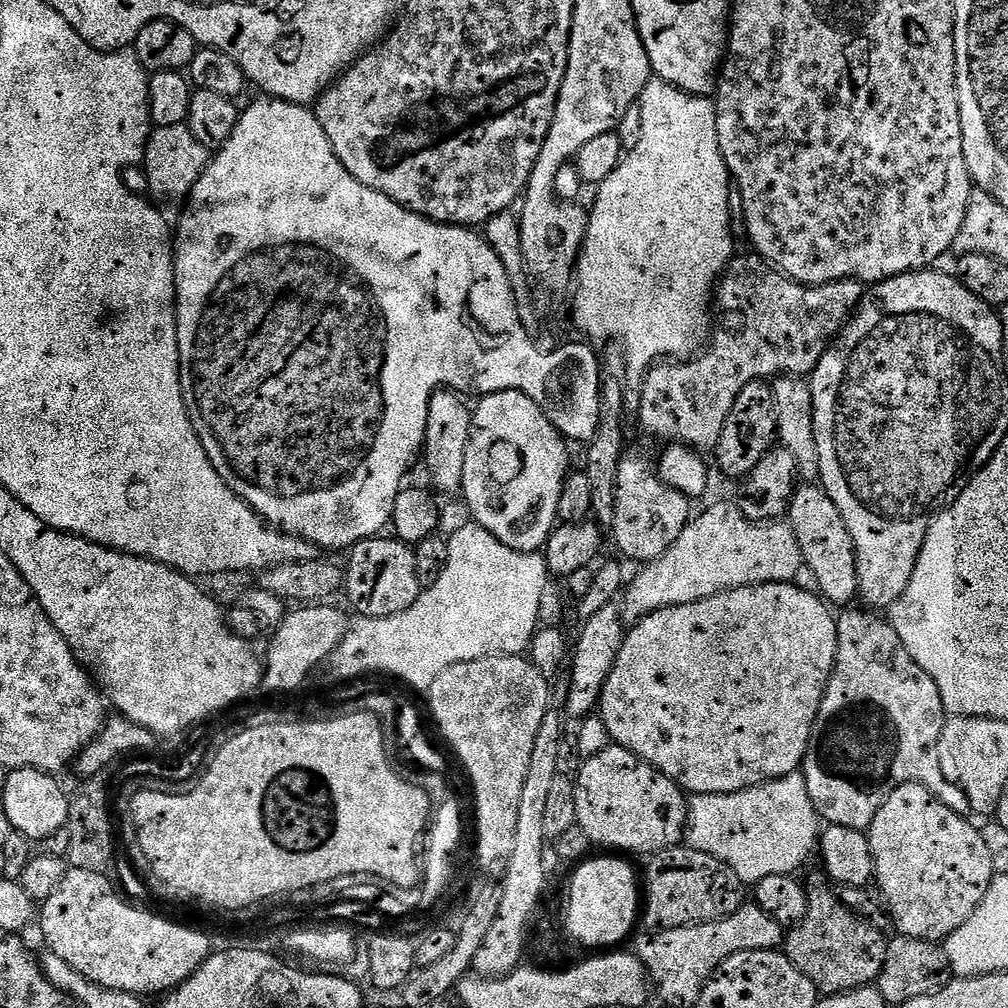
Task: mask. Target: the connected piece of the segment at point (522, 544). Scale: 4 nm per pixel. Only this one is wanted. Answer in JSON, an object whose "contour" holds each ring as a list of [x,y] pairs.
{"contour":[[[502,392],[485,396],[474,408],[474,427],[468,447],[462,455],[462,500],[468,505],[475,523],[489,531],[510,550],[539,553],[547,545],[558,524],[558,502],[562,498],[564,479],[570,471],[568,448],[564,436],[548,420],[545,411],[523,392]]]}

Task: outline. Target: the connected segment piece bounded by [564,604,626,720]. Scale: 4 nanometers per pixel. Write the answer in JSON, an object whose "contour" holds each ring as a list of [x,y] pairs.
{"contour":[[[611,604],[598,610],[581,625],[582,630],[577,644],[574,644],[570,660],[570,690],[566,696],[566,708],[564,707],[565,715],[569,719],[572,717],[582,720],[591,715],[599,705],[606,678],[612,673],[626,635],[626,624],[622,622],[623,613],[616,607],[617,605]]]}

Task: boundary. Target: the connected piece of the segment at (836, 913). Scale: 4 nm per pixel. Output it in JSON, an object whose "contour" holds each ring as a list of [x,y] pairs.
{"contour":[[[824,888],[814,889],[812,897],[809,900],[807,897],[806,915],[800,926],[800,933],[792,932],[789,936],[787,933],[782,944],[782,951],[790,963],[795,964],[802,974],[806,974],[806,978],[810,978],[810,982],[814,982],[814,986],[821,993],[853,992],[855,988],[862,988],[879,981],[888,949],[885,933],[878,931],[867,919],[859,920],[834,893],[827,892]]]}

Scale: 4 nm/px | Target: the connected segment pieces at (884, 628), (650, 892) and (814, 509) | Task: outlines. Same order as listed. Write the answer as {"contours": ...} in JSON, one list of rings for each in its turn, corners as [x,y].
{"contours":[[[[852,610],[841,611],[836,622],[836,629],[838,630],[836,669],[832,671],[832,676],[828,680],[828,689],[824,695],[824,701],[818,710],[818,718],[812,727],[812,737],[808,743],[808,753],[804,756],[802,775],[806,782],[806,790],[810,790],[810,798],[814,802],[821,821],[864,832],[874,822],[874,818],[886,802],[886,798],[894,790],[898,790],[898,786],[921,784],[927,788],[935,789],[936,784],[945,785],[947,783],[946,774],[942,774],[942,766],[938,762],[938,742],[944,729],[946,713],[942,702],[942,694],[939,693],[934,678],[930,678],[930,674],[926,674],[926,670],[922,670],[922,666],[907,653],[906,646],[902,644],[902,640],[892,629],[889,621],[884,618],[879,620],[878,617],[871,616],[868,612],[850,611]]],[[[677,846],[665,848],[663,852],[655,853],[649,860],[652,861],[648,864],[648,888],[646,884],[646,895],[642,900],[642,924],[653,933],[720,920],[734,914],[746,904],[744,898],[746,885],[736,877],[734,870],[730,870],[710,854],[702,854],[687,846]]],[[[801,483],[792,493],[786,520],[796,536],[801,561],[806,565],[807,571],[808,568],[812,571],[812,576],[816,579],[815,587],[819,595],[832,606],[837,600],[845,600],[847,605],[851,605],[857,599],[860,590],[855,568],[856,547],[851,542],[846,522],[832,497],[819,483]]]]}

